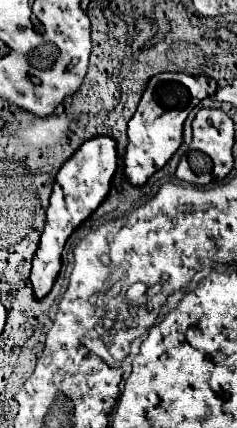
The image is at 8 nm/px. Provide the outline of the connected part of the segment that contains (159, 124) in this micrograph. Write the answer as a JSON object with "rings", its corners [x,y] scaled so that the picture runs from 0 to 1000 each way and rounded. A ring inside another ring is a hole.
{"rings":[[[671,171],[629,185],[620,208],[570,269],[544,283],[544,334],[527,348],[527,409],[553,432],[603,432],[662,395],[679,395],[772,334],[772,283],[848,231],[907,217],[907,189],[873,180],[806,180],[781,171]]]}

